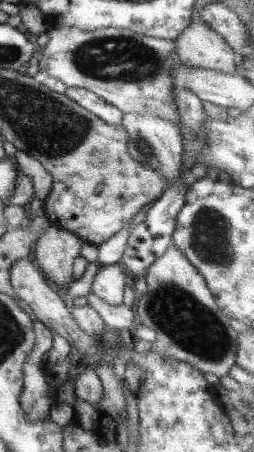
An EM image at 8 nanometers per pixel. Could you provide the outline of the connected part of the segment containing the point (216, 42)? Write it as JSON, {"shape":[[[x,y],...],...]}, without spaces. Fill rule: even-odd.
{"shape":[[[201,19],[190,20],[173,41],[180,62],[226,74],[235,73],[238,56],[220,35]]]}

